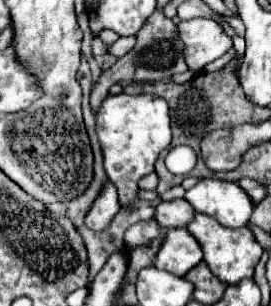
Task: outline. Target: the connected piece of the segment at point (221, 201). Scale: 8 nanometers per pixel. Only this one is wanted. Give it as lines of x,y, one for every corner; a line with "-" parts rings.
202,178
186,192
186,200
196,212
208,214
228,228
246,226
254,210
254,204
236,182
216,178

